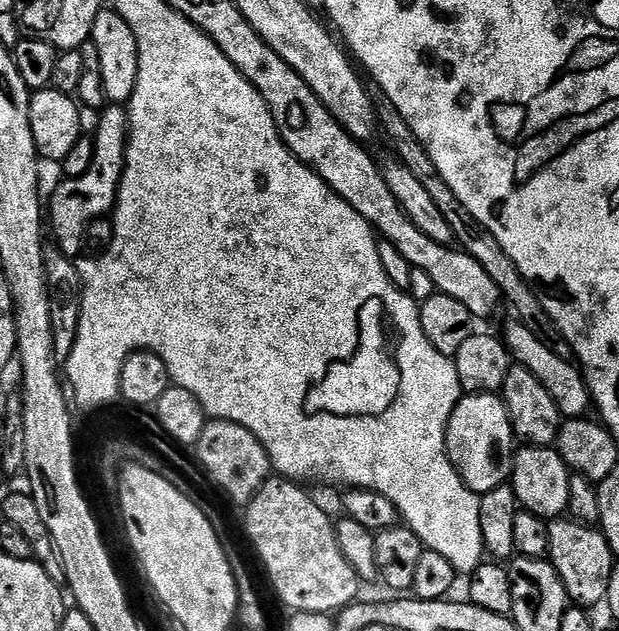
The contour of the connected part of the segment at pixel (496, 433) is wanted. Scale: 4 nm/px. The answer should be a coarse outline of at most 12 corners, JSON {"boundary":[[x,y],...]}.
{"boundary":[[502,396],[460,397],[447,458],[480,495],[508,484],[517,438]]}

